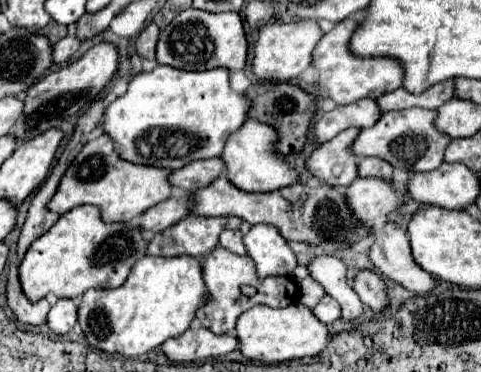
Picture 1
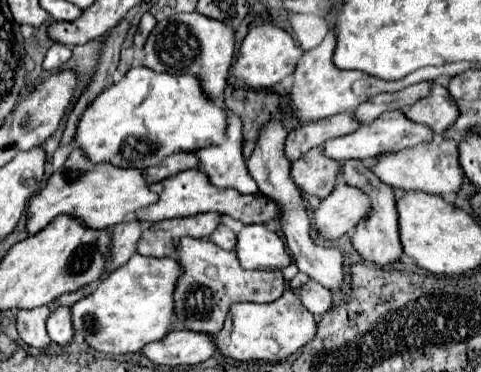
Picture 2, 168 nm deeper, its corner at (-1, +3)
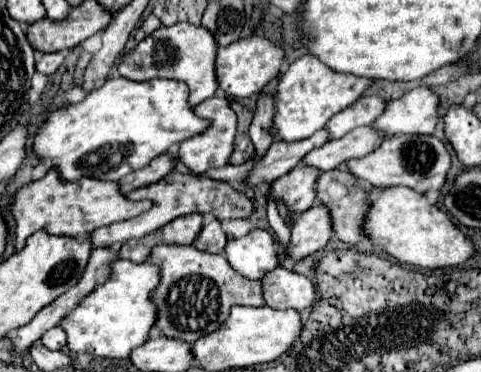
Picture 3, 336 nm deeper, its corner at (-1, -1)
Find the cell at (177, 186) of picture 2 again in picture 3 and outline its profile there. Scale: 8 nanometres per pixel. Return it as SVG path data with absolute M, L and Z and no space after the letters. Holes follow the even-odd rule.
M170 172L164 176L164 180L158 180L158 184L152 184L152 188L136 188L126 194L130 200L152 200L152 208L136 218L116 222L112 226L98 228L96 232L90 234L92 248L112 248L116 244L122 244L132 238L142 238L150 232L156 232L164 224L172 222L178 216L190 214L188 210L198 210L200 214L214 214L218 220L228 220L228 218L248 218L254 210L252 200L248 200L242 192L232 188L228 182L218 182L206 176L194 176L194 174L180 174L180 172Z

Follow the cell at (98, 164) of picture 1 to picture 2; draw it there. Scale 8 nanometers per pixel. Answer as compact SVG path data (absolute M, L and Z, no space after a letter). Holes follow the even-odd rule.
M74 148L66 160L66 164L54 172L46 184L46 188L40 190L40 194L32 196L30 200L30 208L28 208L28 232L36 234L40 232L50 220L54 220L58 214L70 214L80 218L86 226L96 228L96 230L104 230L110 226L116 226L124 220L126 214L132 214L140 208L146 208L150 204L154 204L158 200L156 192L152 192L144 180L142 170L138 168L116 168L114 164L92 164L84 152L80 152L80 148Z

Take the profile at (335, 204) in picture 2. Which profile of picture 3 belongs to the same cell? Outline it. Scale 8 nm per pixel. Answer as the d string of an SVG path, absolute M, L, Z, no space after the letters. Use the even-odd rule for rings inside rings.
M316 204L308 212L302 212L298 218L292 220L290 232L292 234L290 234L290 244L286 254L292 260L302 260L322 250L332 236L328 208L324 208L322 204Z

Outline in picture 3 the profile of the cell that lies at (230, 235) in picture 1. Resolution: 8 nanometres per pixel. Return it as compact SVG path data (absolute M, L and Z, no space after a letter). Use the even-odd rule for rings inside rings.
M212 220L210 224L202 226L198 238L194 240L194 248L202 250L202 252L212 252L212 254L222 254L224 252L224 244L228 242L226 234L220 228L218 220Z

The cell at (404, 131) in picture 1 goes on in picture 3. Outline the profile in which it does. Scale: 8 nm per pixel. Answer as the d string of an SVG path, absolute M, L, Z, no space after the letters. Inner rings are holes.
M372 126L354 128L346 136L338 140L330 140L328 144L306 154L302 164L312 166L320 172L334 170L334 168L340 168L350 158L362 158L370 154L382 140L384 140L384 134L376 132Z

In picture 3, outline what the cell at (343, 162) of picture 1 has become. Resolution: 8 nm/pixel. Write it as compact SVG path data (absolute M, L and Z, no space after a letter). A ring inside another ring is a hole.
M298 164L294 170L274 180L268 188L268 200L282 200L292 216L306 212L316 200L316 178L318 170Z

